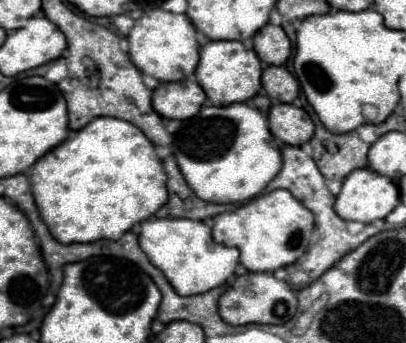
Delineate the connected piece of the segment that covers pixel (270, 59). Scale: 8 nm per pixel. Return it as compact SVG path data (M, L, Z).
M271 23L259 29L259 33L253 37L253 45L255 53L259 53L259 59L265 65L283 65L291 53L289 37L281 27L275 27Z

